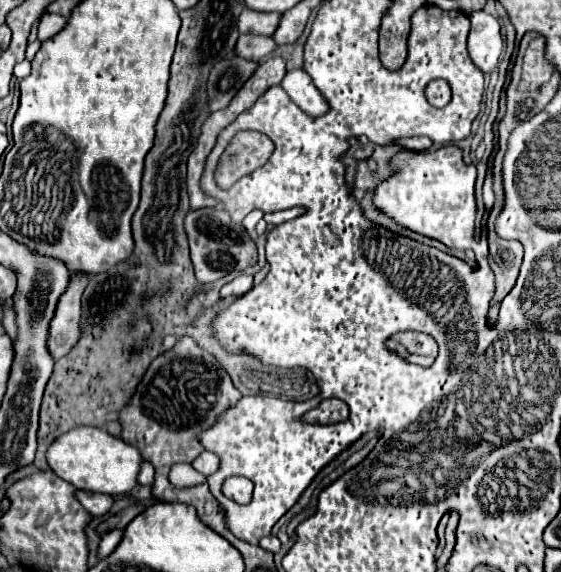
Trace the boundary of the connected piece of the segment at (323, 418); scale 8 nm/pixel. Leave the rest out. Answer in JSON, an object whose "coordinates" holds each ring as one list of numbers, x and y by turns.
{"coordinates":[[327,398,317,408,303,414,303,422,311,424,335,424,349,418,349,406,339,398]]}

